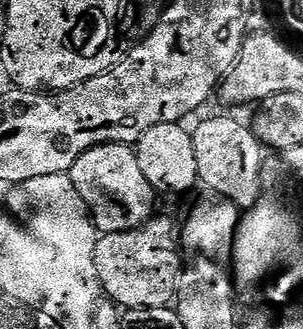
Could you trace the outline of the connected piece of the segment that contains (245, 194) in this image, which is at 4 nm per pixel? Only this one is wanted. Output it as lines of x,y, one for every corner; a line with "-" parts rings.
213,116
192,129
195,146
197,178
210,192
230,200
242,210
252,206
261,196
261,152
263,145
257,141
248,123
240,124
229,116

